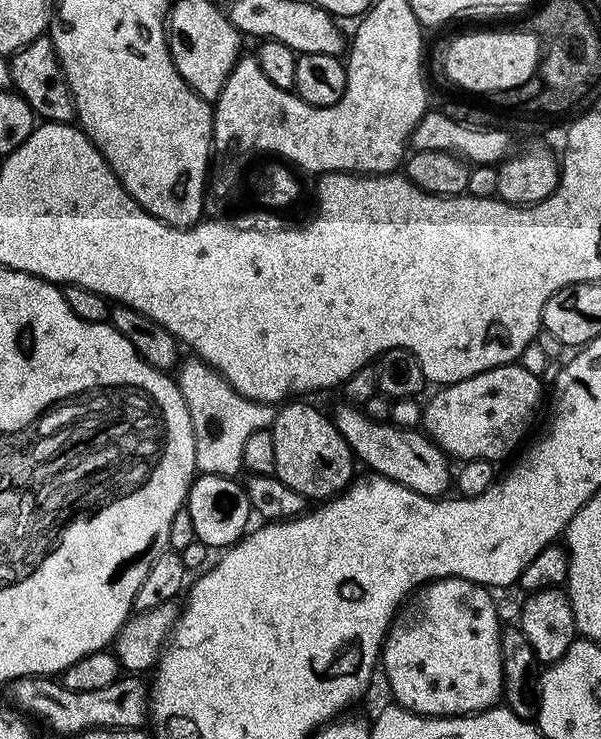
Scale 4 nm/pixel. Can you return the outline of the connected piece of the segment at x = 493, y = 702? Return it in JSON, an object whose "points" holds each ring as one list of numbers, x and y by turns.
{"points":[[447,576,444,580,430,580,415,593,416,605,393,623,382,649,382,672,388,679,388,688,397,705,416,713,417,716,470,716,474,712,485,712,488,708,497,707,504,690,504,671,502,670,502,650,500,649,500,634,502,623,496,613,496,604,492,601,493,593,483,584,475,584,464,580,461,576]]}

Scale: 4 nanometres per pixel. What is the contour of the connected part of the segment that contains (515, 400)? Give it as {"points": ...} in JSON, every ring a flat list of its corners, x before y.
{"points":[[520,362,503,364,485,372,474,374,462,382,445,384,423,405,424,418,422,428,443,452,457,461,474,460,489,455,488,448,512,448,528,432,536,411,540,408,540,388,542,380,539,375,526,370]]}

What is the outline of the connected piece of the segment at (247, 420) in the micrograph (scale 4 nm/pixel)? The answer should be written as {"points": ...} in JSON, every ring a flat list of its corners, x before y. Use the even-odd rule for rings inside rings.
{"points":[[199,358,185,359,179,365,180,393,190,410,190,422,194,430,194,462,197,473,218,474,233,478,241,475,244,463,242,450,245,443,258,430,271,429,274,408,271,404,259,404,257,400,238,394,215,368]]}

